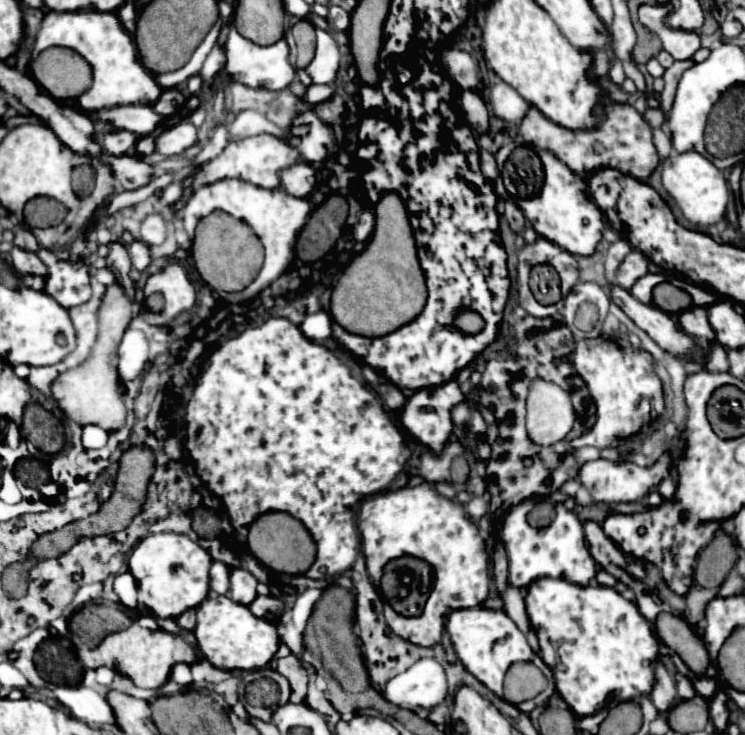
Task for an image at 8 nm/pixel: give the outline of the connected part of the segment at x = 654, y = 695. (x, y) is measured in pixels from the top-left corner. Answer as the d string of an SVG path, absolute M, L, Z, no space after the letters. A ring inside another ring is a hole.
M661 657L653 663L653 671L655 671L655 685L651 691L651 701L655 703L655 707L665 713L667 709L671 709L677 701L677 689L675 689L675 681L673 677L667 673Z

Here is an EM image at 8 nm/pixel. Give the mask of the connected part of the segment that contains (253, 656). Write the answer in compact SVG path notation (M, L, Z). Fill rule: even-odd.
M225 595L209 597L197 607L195 637L203 655L219 669L259 669L265 667L279 649L279 635L273 623L261 621L245 605L231 601Z

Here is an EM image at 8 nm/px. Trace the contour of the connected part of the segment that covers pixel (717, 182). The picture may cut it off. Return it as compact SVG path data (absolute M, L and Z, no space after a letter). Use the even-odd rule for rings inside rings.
M695 151L671 153L663 161L663 187L675 199L685 219L693 225L715 225L723 219L729 201L729 189L723 172Z

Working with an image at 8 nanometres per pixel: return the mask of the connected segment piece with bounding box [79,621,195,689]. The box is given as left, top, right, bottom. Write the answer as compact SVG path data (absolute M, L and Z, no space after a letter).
M133 621L131 627L117 631L117 633L109 633L95 649L87 649L81 651L81 661L85 667L89 669L97 669L97 667L109 667L121 675L127 675L137 687L143 689L159 689L163 687L163 683L169 679L171 667L175 663L187 663L191 665L195 661L195 651L193 647L183 641L179 635L167 633L167 631L149 631L137 625L137 621Z

